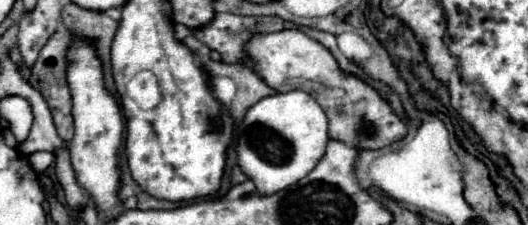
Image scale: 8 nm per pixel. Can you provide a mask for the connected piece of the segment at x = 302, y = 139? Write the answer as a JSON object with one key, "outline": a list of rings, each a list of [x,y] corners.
{"outline":[[[301,90],[273,94],[251,106],[241,120],[235,146],[237,164],[241,172],[255,182],[259,194],[271,196],[305,178],[325,154],[327,142],[327,116],[311,94]]]}

